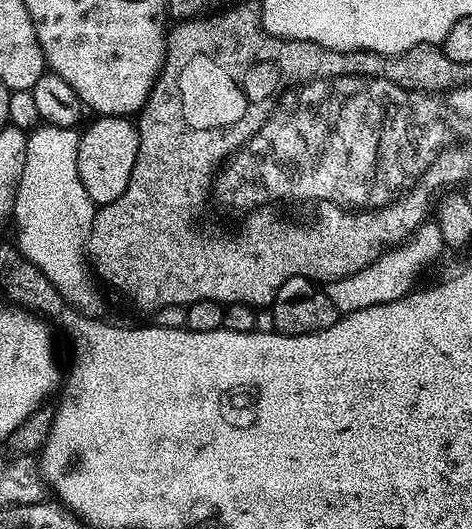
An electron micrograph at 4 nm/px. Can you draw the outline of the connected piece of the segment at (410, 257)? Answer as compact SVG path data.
M427 221L418 228L403 246L387 250L377 256L374 264L346 279L331 282L326 289L328 298L341 314L364 310L366 307L394 302L413 290L416 277L426 263L432 262L445 250L441 229L436 221Z

